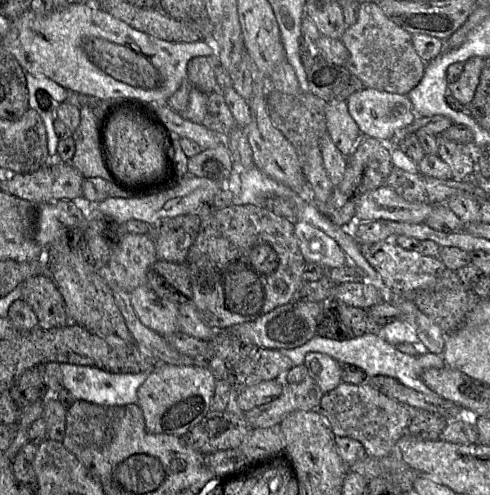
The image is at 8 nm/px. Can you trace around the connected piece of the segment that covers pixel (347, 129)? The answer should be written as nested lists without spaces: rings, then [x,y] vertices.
[[[346,101],[326,104],[326,127],[337,149],[348,158],[363,137],[359,127],[349,114]]]

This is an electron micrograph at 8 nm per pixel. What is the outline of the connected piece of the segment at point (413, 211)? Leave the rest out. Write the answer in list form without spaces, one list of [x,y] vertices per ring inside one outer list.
[[[384,185],[359,199],[355,216],[356,222],[380,220],[421,224],[433,208],[431,204],[408,202]]]

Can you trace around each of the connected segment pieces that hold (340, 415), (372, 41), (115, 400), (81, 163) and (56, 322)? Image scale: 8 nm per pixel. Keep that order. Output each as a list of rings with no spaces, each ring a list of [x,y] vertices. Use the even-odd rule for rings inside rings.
[[[345,382],[325,393],[317,409],[336,437],[359,441],[366,455],[382,458],[395,452],[399,439],[406,433],[414,410],[387,397],[368,383],[352,385]]]
[[[376,3],[359,5],[356,22],[346,28],[340,41],[349,52],[345,68],[359,78],[365,88],[407,95],[423,77],[427,63],[416,53],[412,36],[391,21]]]
[[[60,364],[60,368],[63,374],[64,388],[70,391],[77,401],[108,407],[137,404],[138,388],[149,375],[149,372],[112,374],[94,367],[72,364]]]
[[[80,107],[80,123],[70,134],[74,140],[75,153],[69,162],[84,178],[111,180],[111,174],[103,158],[99,126],[103,117],[98,117],[92,108]]]
[[[48,274],[27,279],[22,284],[22,299],[36,314],[39,328],[49,330],[70,323],[63,296]]]

